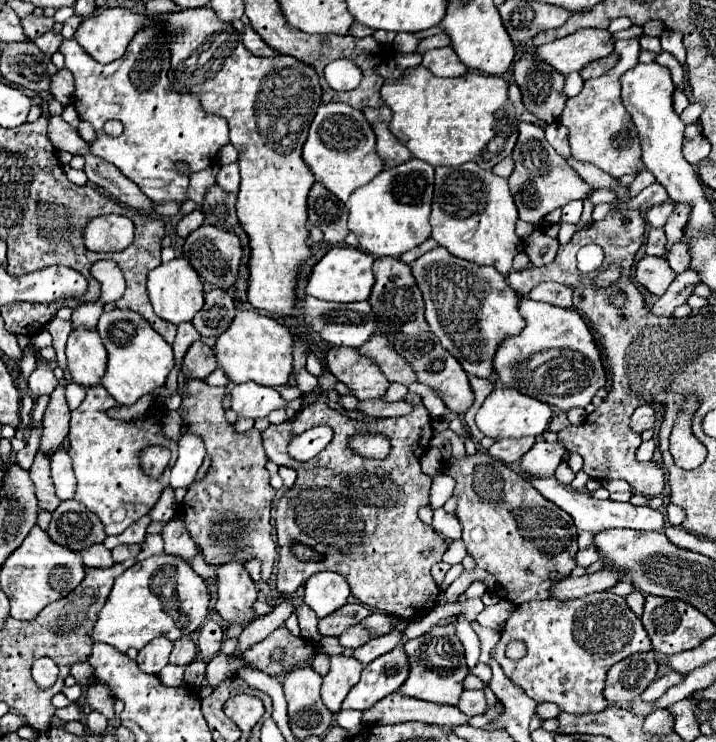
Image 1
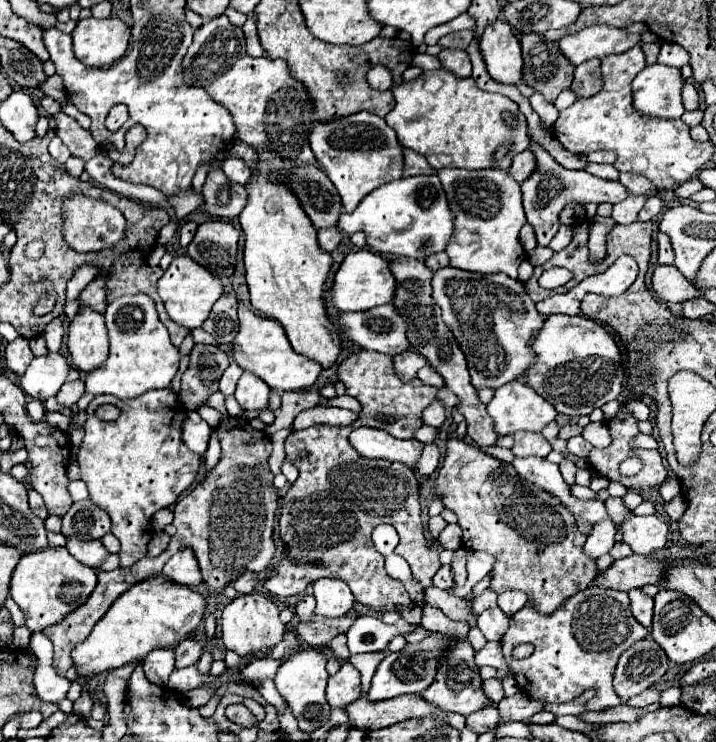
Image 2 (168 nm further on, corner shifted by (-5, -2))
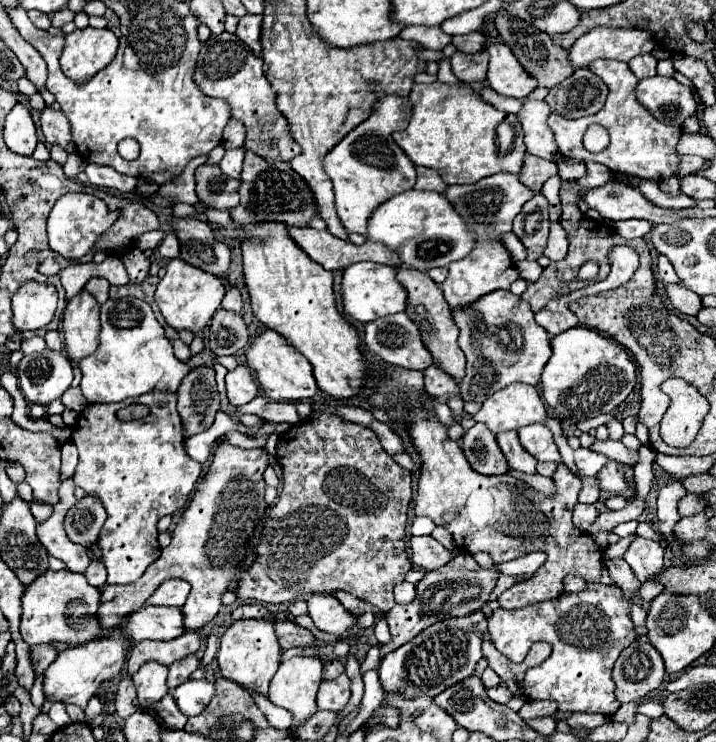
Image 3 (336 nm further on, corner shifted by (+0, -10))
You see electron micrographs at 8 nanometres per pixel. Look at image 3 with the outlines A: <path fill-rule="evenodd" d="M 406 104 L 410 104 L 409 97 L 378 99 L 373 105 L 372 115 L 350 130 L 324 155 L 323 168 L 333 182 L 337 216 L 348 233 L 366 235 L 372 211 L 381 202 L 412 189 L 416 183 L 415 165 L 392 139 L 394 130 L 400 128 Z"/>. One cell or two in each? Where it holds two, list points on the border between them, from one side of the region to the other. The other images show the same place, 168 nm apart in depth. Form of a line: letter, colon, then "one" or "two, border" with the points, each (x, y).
A: one

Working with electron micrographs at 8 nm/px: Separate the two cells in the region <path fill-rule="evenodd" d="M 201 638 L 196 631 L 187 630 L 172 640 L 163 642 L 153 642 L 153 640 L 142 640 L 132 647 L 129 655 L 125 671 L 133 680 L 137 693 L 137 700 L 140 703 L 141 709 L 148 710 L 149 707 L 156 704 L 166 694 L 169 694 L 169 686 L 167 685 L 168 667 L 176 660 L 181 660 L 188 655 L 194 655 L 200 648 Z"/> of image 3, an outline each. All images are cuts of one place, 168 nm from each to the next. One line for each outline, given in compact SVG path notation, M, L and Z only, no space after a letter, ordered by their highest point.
M187 630L172 640L153 642L153 640L142 640L132 647L125 671L129 677L134 677L146 662L158 662L163 666L171 666L176 660L181 660L188 655L194 655L200 648L201 638L196 631Z
M150 661L140 667L134 677L131 677L141 709L148 710L166 694L169 694L167 675L167 666Z

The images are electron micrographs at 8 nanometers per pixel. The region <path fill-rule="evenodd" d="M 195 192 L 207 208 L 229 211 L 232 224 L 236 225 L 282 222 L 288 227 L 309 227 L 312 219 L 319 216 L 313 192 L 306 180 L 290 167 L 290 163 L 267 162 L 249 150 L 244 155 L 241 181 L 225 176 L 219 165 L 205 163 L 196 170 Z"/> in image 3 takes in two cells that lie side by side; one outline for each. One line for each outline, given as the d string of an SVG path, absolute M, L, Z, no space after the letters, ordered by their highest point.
M246 150L238 190L240 203L229 210L232 224L248 225L258 222L282 222L288 227L309 227L318 215L317 204L308 183L290 167L290 163L267 162L254 152Z
M208 165L197 168L195 173L195 192L207 208L229 211L238 206L240 198L239 180L233 180L222 173L219 165Z

